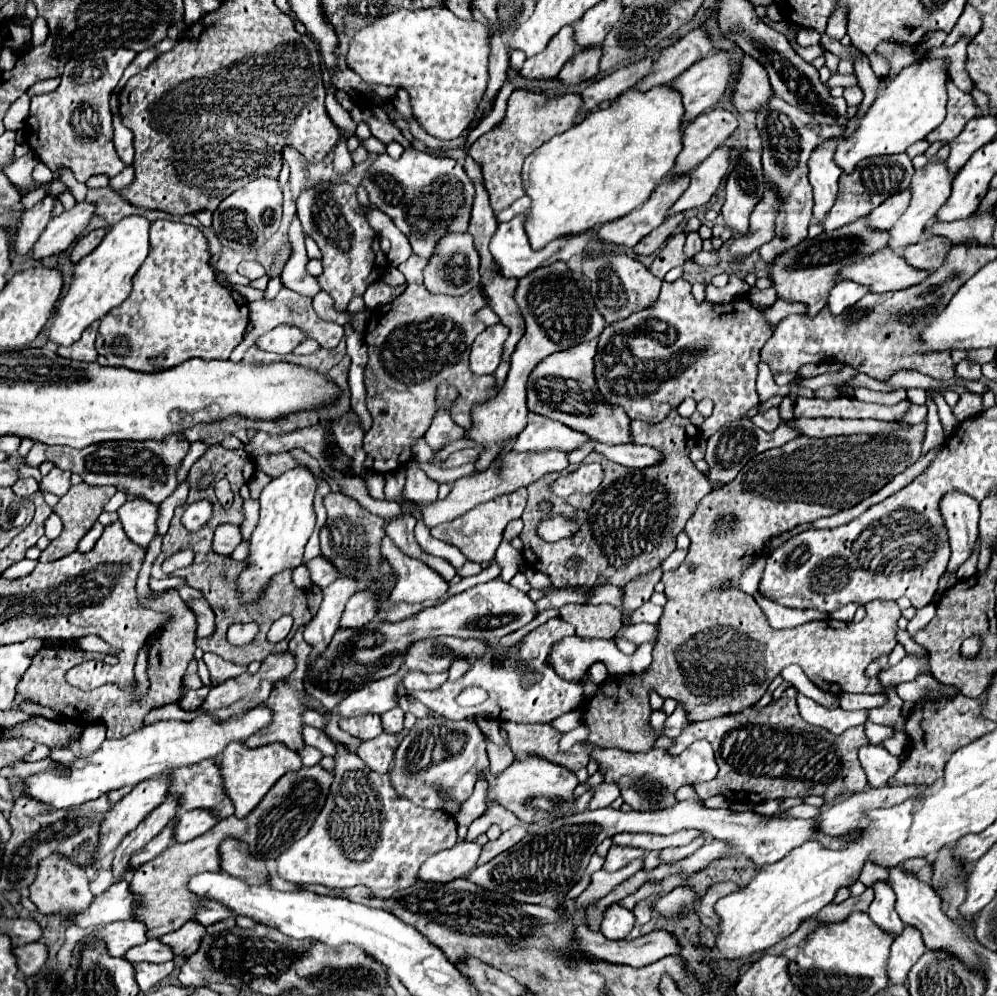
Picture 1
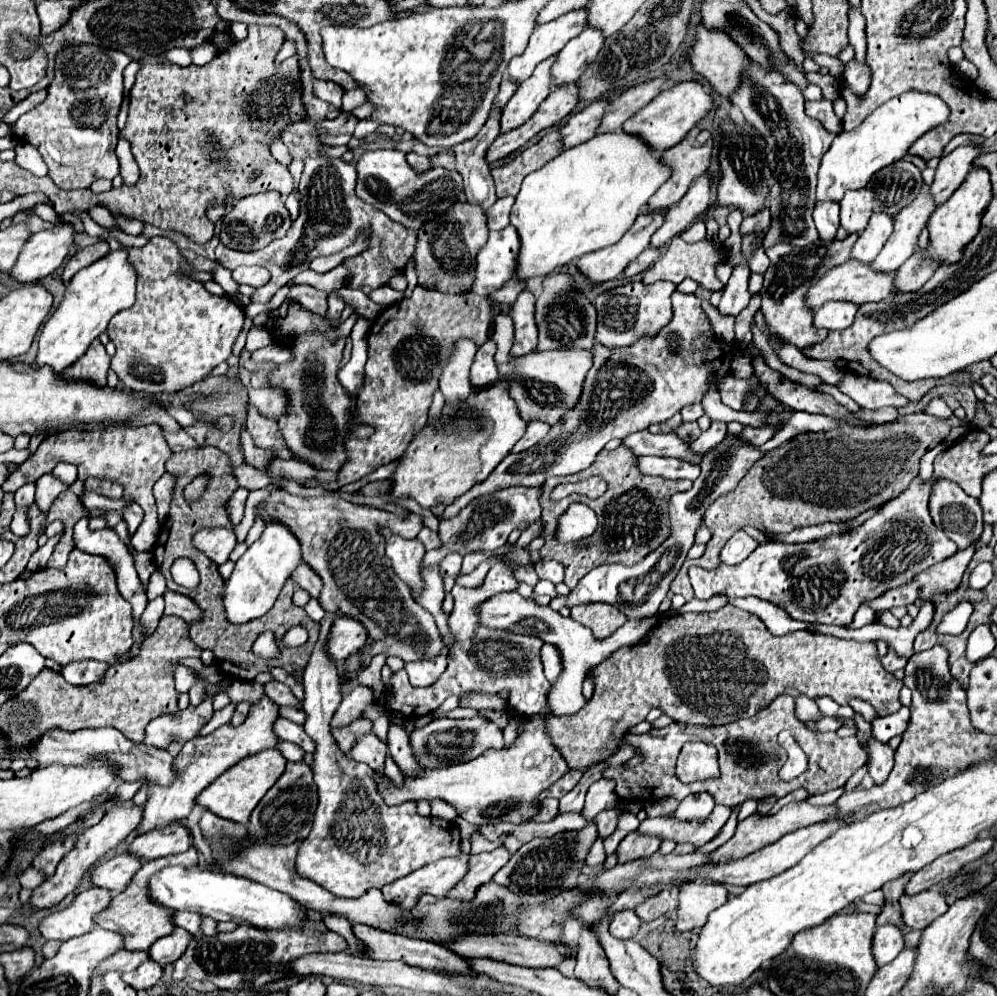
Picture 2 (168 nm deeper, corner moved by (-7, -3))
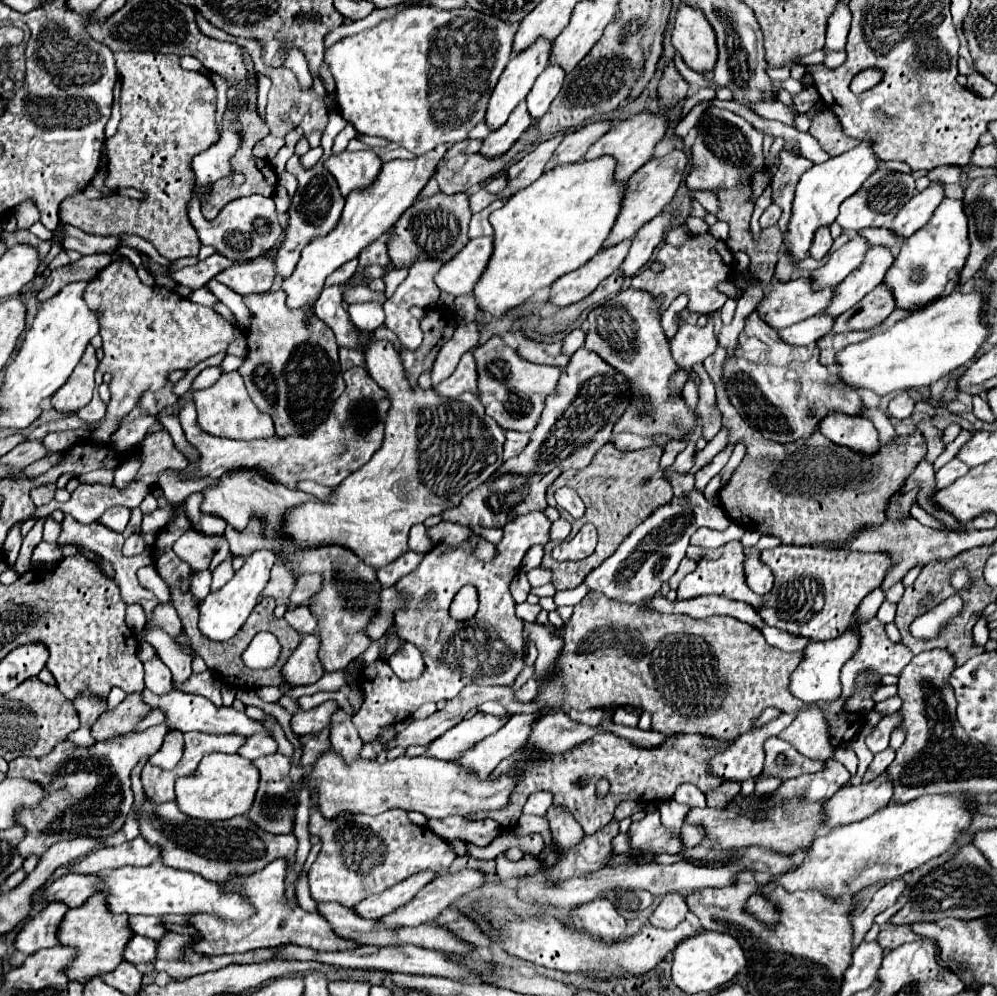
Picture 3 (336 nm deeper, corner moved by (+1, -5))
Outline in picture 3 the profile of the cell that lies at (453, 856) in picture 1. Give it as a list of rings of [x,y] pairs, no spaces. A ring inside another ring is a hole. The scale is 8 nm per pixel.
[[[419,871],[419,873],[403,879],[401,883],[389,887],[387,891],[379,893],[379,895],[371,895],[369,899],[363,899],[355,907],[355,911],[359,915],[365,915],[367,919],[385,917],[385,915],[393,913],[395,909],[403,907],[409,899],[413,899],[433,879],[435,879],[435,871]]]

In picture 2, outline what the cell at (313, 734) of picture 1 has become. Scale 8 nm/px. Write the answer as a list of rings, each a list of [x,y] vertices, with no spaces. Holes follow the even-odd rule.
[[[279,717],[277,719],[277,725],[273,725],[273,731],[277,733],[277,737],[281,737],[283,741],[291,741],[291,743],[297,743],[305,753],[313,753],[313,741],[311,737],[303,731],[301,725],[289,721],[289,719],[283,719]]]

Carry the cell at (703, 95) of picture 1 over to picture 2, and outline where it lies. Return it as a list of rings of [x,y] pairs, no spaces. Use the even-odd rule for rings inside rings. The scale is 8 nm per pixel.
[[[685,81],[679,83],[671,89],[661,91],[649,105],[645,105],[641,111],[637,111],[633,117],[629,117],[627,121],[621,125],[621,129],[625,133],[633,133],[635,137],[643,137],[643,141],[653,149],[653,151],[665,151],[673,145],[677,145],[679,141],[683,141],[689,133],[689,129],[699,123],[709,109],[713,107],[713,99],[711,95],[695,81]]]

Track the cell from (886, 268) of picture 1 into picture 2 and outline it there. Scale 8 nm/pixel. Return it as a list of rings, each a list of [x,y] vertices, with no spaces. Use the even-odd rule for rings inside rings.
[[[845,261],[833,269],[829,269],[829,273],[825,273],[825,277],[821,277],[807,293],[805,305],[809,309],[817,309],[827,301],[849,301],[855,305],[863,305],[863,303],[877,303],[883,301],[887,297],[891,297],[891,293],[895,293],[893,289],[893,275],[891,273],[875,273],[869,269],[869,265],[865,263],[857,263],[857,261]]]

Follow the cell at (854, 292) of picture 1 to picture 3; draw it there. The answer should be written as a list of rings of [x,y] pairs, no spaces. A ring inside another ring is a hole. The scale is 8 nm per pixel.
[[[819,313],[809,319],[803,319],[801,323],[795,323],[791,327],[785,327],[779,331],[781,339],[791,345],[811,345],[823,335],[831,333],[835,325],[835,317],[829,313]]]

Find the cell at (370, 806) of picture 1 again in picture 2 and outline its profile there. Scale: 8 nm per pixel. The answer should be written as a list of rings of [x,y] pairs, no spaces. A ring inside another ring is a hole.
[[[329,613],[321,621],[321,637],[303,675],[303,711],[307,715],[303,729],[309,733],[309,737],[313,737],[315,743],[315,767],[311,765],[311,769],[317,785],[319,805],[315,809],[313,829],[297,855],[297,873],[325,887],[335,897],[361,897],[361,893],[367,893],[367,889],[381,889],[383,885],[425,867],[431,861],[461,855],[461,839],[455,823],[447,823],[437,817],[421,817],[415,809],[415,803],[403,803],[395,807],[385,805],[383,797],[375,789],[375,771],[369,769],[369,765],[347,757],[333,741],[329,721],[343,697],[341,677],[325,651],[325,641],[335,617],[335,613]]]

